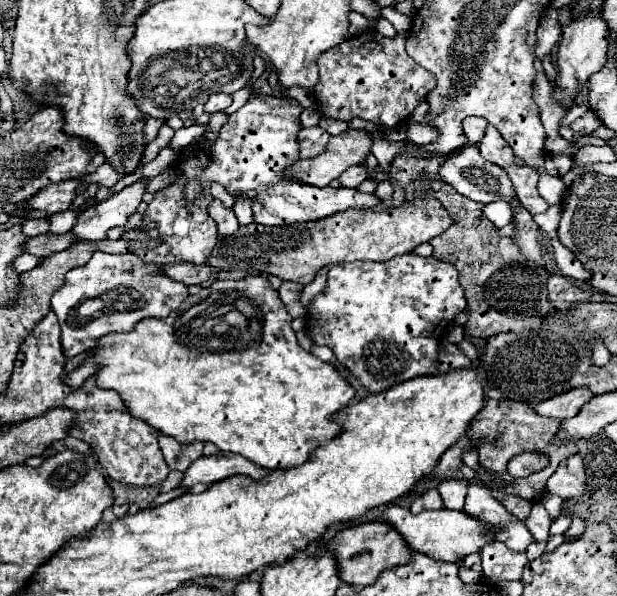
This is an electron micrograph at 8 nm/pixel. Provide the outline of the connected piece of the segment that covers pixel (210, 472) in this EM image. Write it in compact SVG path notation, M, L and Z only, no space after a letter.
M216 453L212 457L202 457L190 465L190 469L184 473L182 485L196 485L196 483L218 483L226 477L232 475L246 475L250 479L262 479L268 475L266 469L258 467L256 463L248 461L246 457L240 455L230 455L230 453Z

